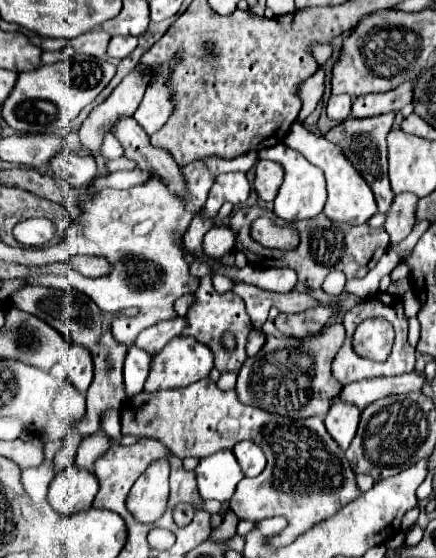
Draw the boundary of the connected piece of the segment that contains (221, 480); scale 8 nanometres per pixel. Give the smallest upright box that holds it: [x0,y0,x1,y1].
[196,449,244,503]

